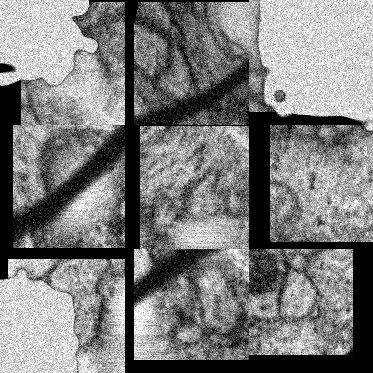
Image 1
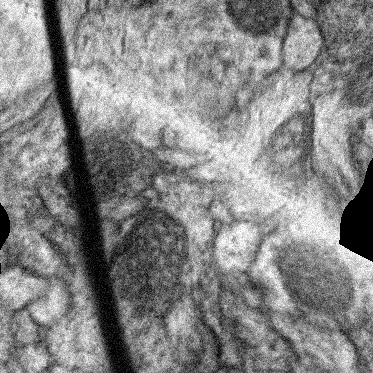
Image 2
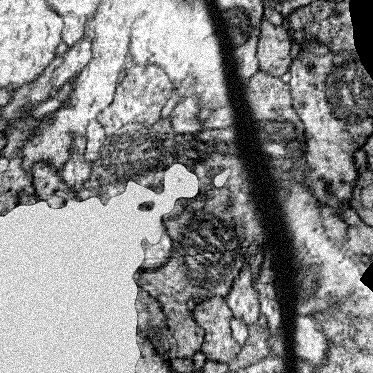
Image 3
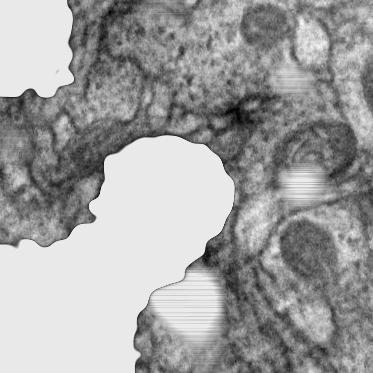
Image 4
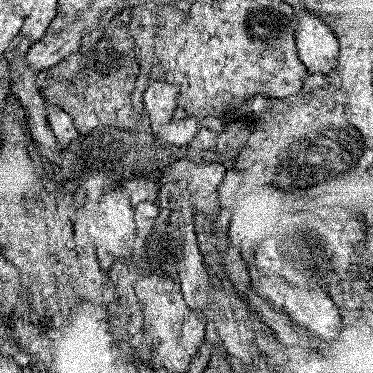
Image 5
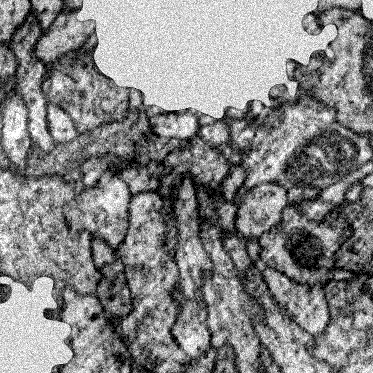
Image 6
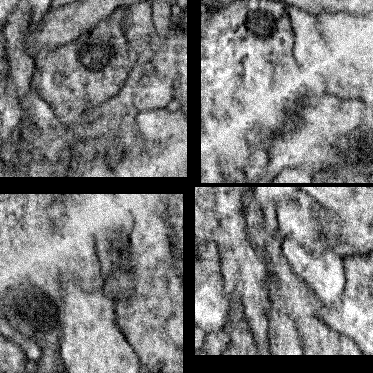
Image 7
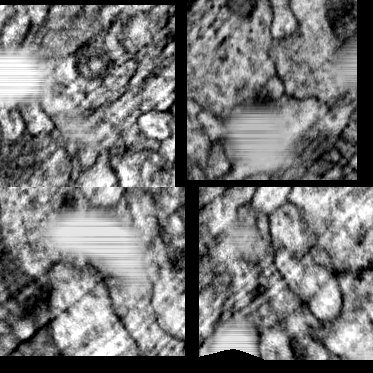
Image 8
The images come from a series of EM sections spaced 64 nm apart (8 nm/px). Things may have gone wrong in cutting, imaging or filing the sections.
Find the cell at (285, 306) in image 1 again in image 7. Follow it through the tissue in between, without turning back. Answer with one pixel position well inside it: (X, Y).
(310, 46)

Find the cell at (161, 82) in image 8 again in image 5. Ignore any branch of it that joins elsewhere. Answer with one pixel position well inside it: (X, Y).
(160, 100)

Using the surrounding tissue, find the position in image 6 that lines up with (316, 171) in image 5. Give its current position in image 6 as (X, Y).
(312, 170)

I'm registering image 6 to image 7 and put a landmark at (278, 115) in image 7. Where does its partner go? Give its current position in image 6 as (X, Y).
(256, 129)

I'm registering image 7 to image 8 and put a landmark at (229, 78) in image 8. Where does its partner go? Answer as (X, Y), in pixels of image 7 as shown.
(249, 95)

